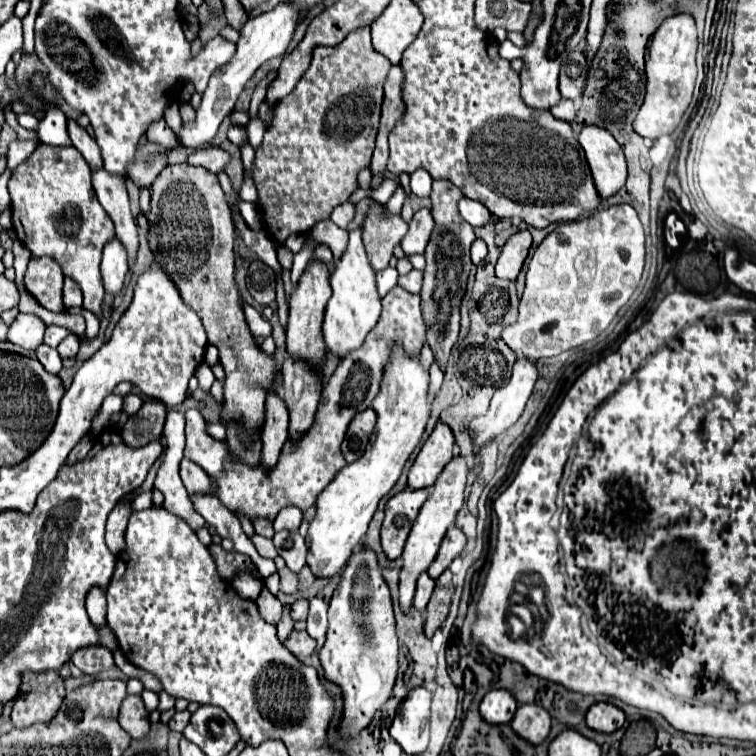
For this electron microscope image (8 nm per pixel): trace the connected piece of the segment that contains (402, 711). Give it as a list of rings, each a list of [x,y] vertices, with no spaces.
[[[425,687],[411,689],[397,709],[391,725],[391,737],[405,753],[419,755],[429,743],[429,709],[431,693]]]

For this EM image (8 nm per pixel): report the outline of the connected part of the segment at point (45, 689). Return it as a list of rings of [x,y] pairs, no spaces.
[[[57,671],[25,673],[21,691],[11,711],[11,723],[15,729],[27,729],[37,723],[47,725],[55,719],[65,697],[63,679]]]

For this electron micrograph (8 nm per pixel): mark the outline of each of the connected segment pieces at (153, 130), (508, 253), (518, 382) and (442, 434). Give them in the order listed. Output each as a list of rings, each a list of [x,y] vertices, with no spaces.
[[[161,119],[161,121],[155,121],[149,125],[147,129],[147,139],[153,141],[155,145],[161,145],[163,149],[185,149],[179,141],[177,141],[177,135],[167,127],[167,123]]]
[[[517,231],[515,235],[511,235],[501,249],[501,255],[499,255],[499,261],[495,267],[495,275],[499,279],[515,281],[521,267],[523,267],[527,253],[529,253],[529,247],[531,247],[531,233],[529,231]]]
[[[519,357],[519,359],[515,361],[509,383],[503,385],[503,387],[499,387],[499,389],[495,391],[495,395],[493,395],[493,399],[491,399],[489,411],[487,411],[483,417],[477,417],[477,419],[471,421],[471,437],[473,437],[475,451],[477,451],[483,443],[487,443],[491,437],[501,437],[501,435],[507,431],[507,427],[511,427],[511,425],[521,417],[521,413],[523,413],[523,409],[525,409],[525,403],[527,403],[527,399],[529,399],[529,395],[531,395],[531,391],[533,391],[533,385],[535,385],[535,381],[537,381],[537,375],[539,375],[539,373],[537,373],[535,361],[529,361],[527,357]]]
[[[439,421],[409,469],[409,487],[411,489],[431,487],[441,475],[443,467],[453,459],[453,447],[455,447],[453,431],[443,421]]]

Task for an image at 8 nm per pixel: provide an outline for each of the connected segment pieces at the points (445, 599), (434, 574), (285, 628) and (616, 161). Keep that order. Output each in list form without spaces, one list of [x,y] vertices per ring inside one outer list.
[[[447,569],[435,585],[433,597],[427,605],[427,619],[425,619],[425,635],[433,637],[433,631],[437,627],[441,627],[441,623],[445,621],[447,613],[449,613],[449,605],[451,605],[451,597],[453,597],[453,581],[451,581],[451,571]]]
[[[451,527],[451,529],[447,531],[443,543],[441,543],[441,549],[439,549],[433,565],[431,565],[429,571],[427,571],[429,577],[431,577],[431,579],[437,579],[437,577],[451,565],[451,561],[463,551],[465,545],[467,545],[465,533],[461,533],[461,529],[457,529],[457,527]]]
[[[287,605],[285,611],[283,611],[281,621],[277,623],[277,639],[279,639],[279,643],[285,643],[285,637],[289,637],[291,631],[293,631],[293,621],[289,617],[289,605]]]
[[[587,125],[579,133],[579,143],[585,151],[593,181],[603,199],[615,195],[627,179],[627,163],[621,145],[605,127]]]

